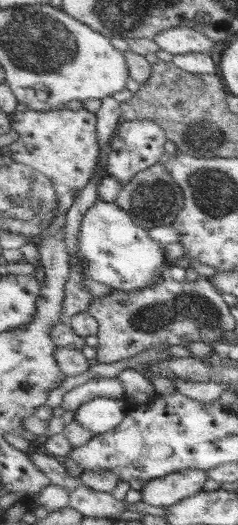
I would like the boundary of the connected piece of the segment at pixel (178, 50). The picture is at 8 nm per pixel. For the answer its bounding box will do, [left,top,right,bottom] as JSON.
[154,25,215,56]

